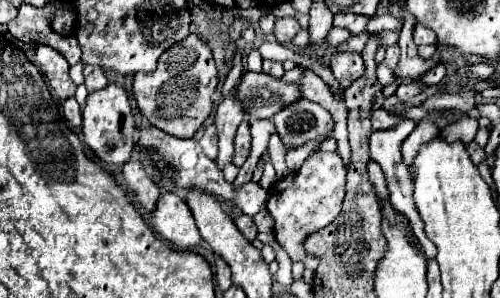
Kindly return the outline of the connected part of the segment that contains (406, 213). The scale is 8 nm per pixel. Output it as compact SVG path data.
M402 121L400 127L394 127L392 131L374 131L370 135L370 159L374 159L376 163L380 163L382 171L384 171L384 175L388 179L388 187L390 187L390 201L392 201L390 205L392 205L392 209L398 215L402 215L406 219L406 223L408 223L408 237L412 239L414 247L426 259L436 259L436 245L426 237L426 233L424 233L424 221L422 221L422 217L420 217L420 213L416 209L416 203L414 203L414 185L408 179L410 167L402 163L402 155L400 155L400 145L410 135L410 131L414 129L414 125L416 125L414 121Z

